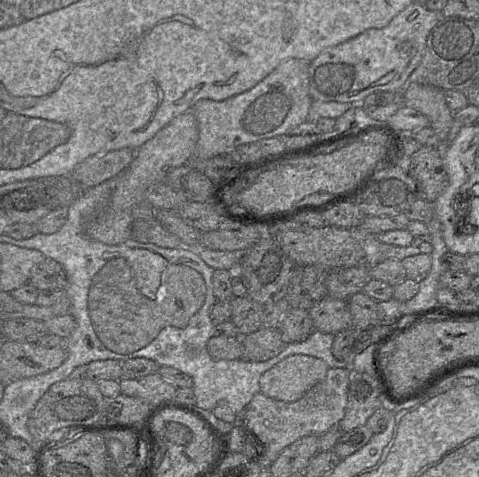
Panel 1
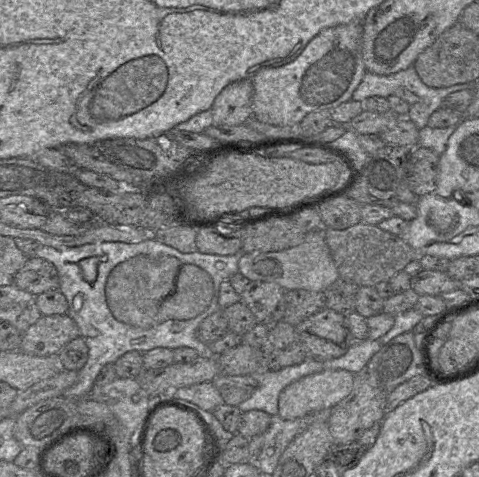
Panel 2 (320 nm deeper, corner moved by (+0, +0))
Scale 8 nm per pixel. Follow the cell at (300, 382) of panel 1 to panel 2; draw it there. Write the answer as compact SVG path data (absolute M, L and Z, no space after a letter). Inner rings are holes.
M325 370L305 376L279 394L279 416L294 420L333 409L352 391L355 374L347 370Z

